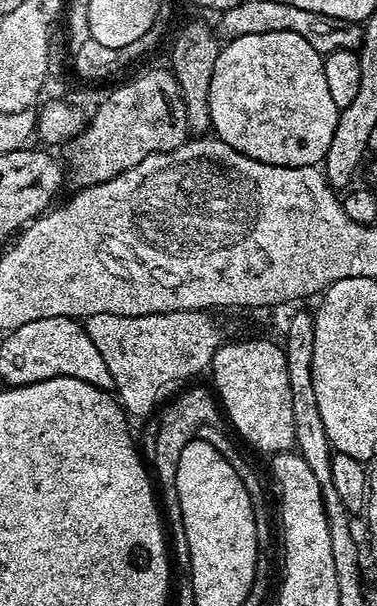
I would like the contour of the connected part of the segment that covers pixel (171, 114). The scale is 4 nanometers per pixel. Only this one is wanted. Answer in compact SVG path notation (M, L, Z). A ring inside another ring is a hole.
M149 70L122 86L117 86L97 106L97 111L91 114L84 128L70 140L64 143L64 165L67 167L67 178L74 182L74 187L84 188L100 182L111 180L139 164L139 160L147 160L152 154L171 152L179 148L190 137L191 131L187 124L187 112L179 92L179 84L172 73L165 70Z

